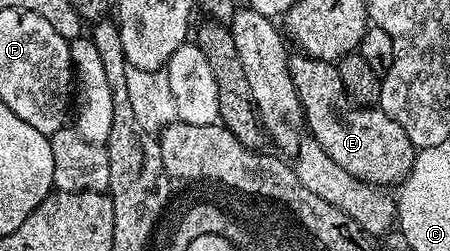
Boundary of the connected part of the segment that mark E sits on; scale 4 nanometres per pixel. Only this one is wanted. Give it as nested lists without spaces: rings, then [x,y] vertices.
[[[297,52],[290,57],[289,71],[307,126],[309,122],[308,133],[317,141],[319,148],[323,148],[323,152],[339,164],[339,168],[351,172],[351,176],[359,180],[382,188],[393,188],[405,181],[417,159],[418,149],[407,138],[407,132],[391,120],[391,116],[379,108],[355,108],[332,62],[315,60]]]

